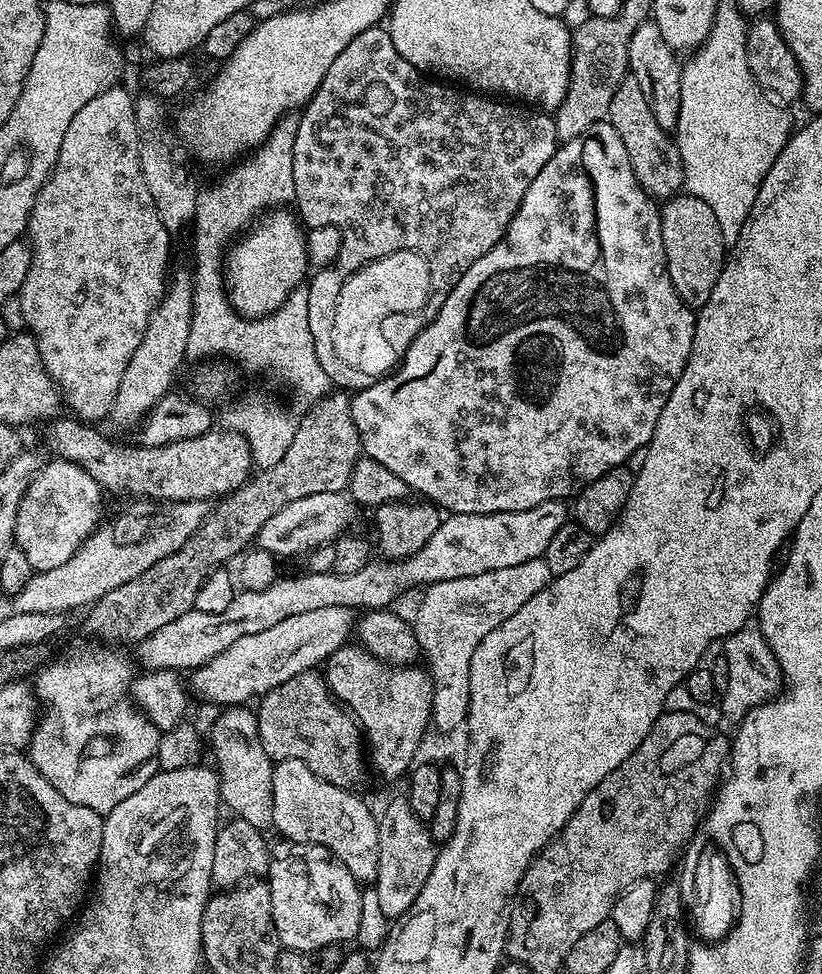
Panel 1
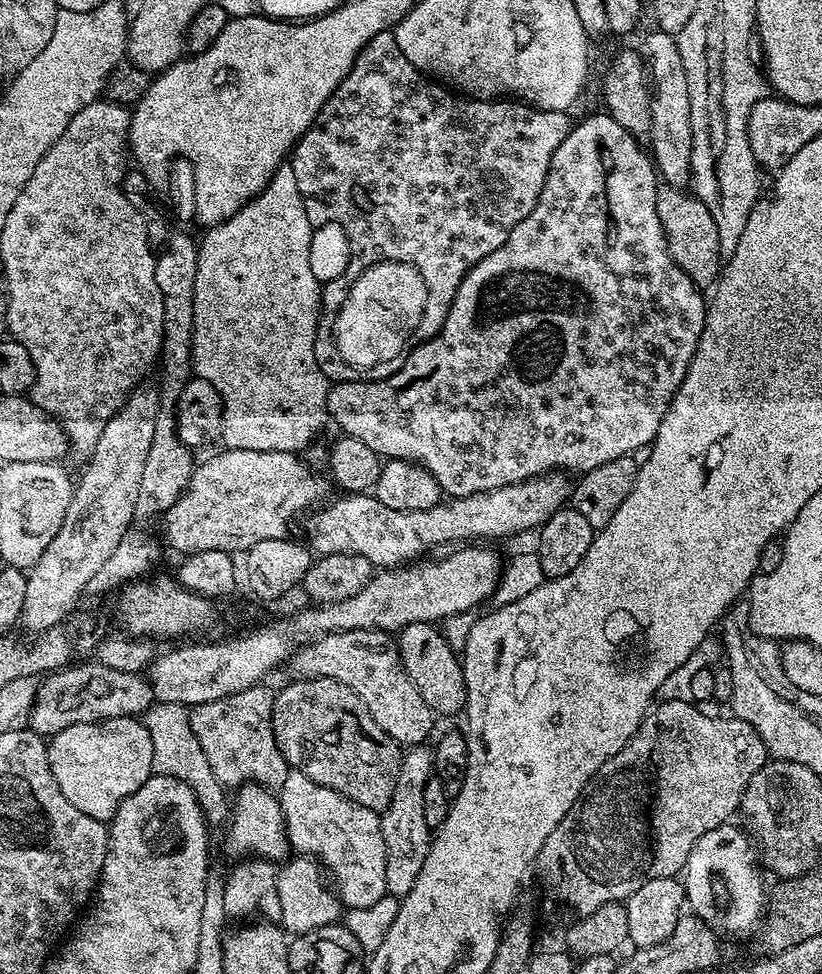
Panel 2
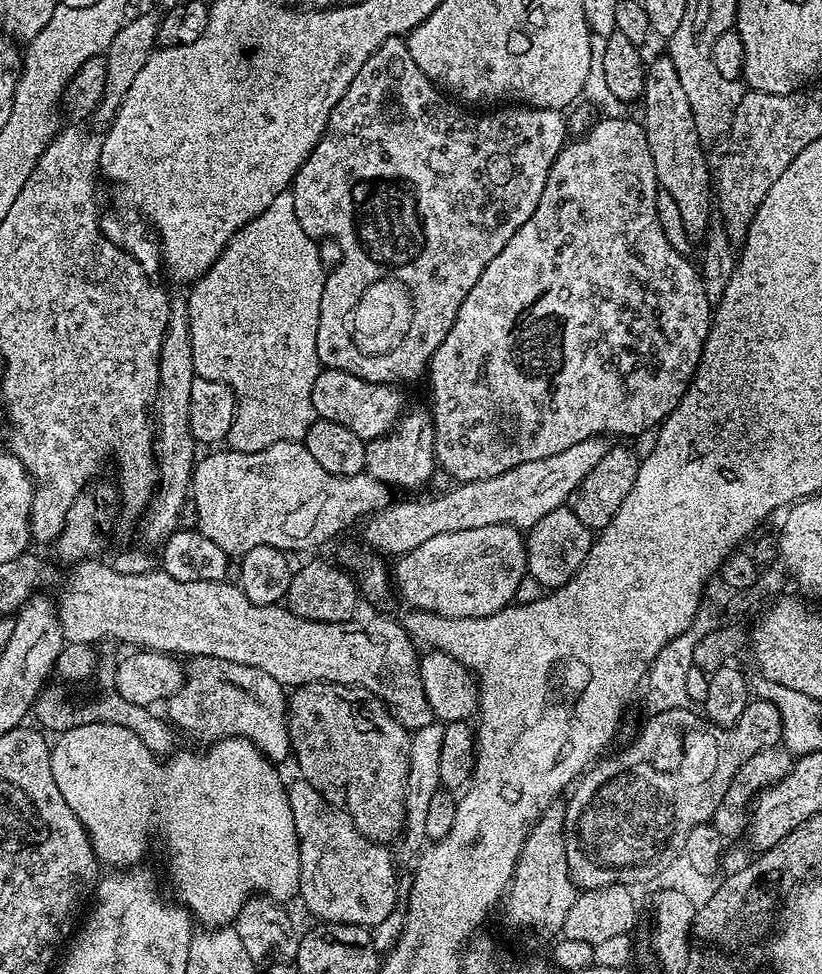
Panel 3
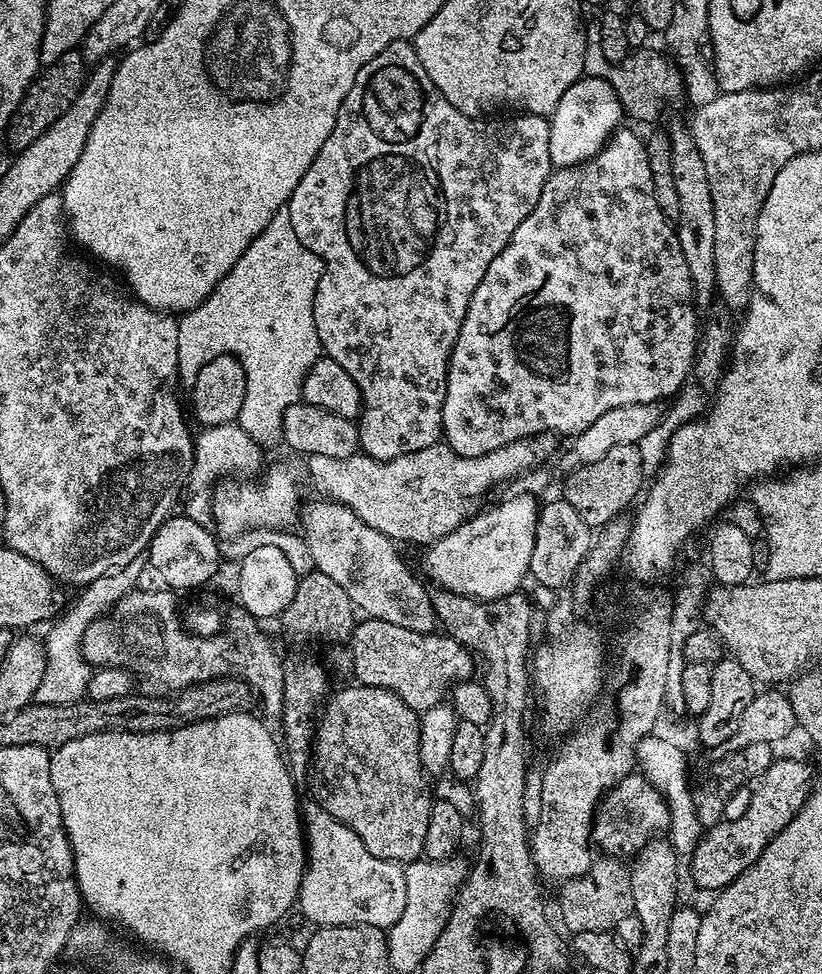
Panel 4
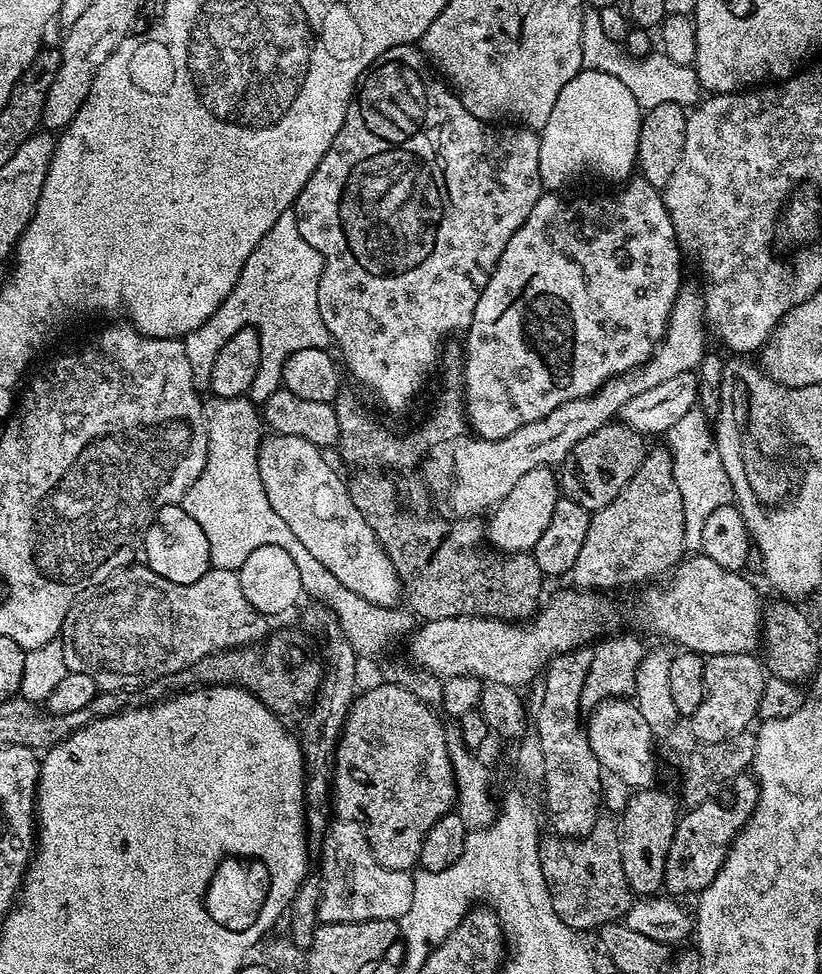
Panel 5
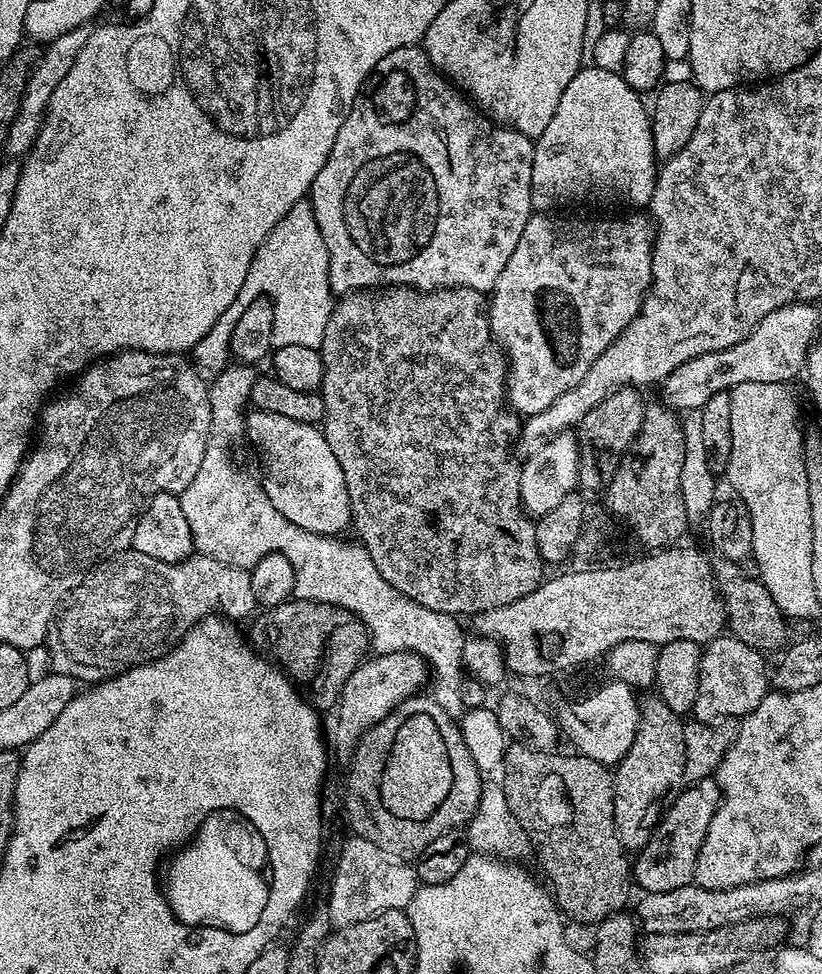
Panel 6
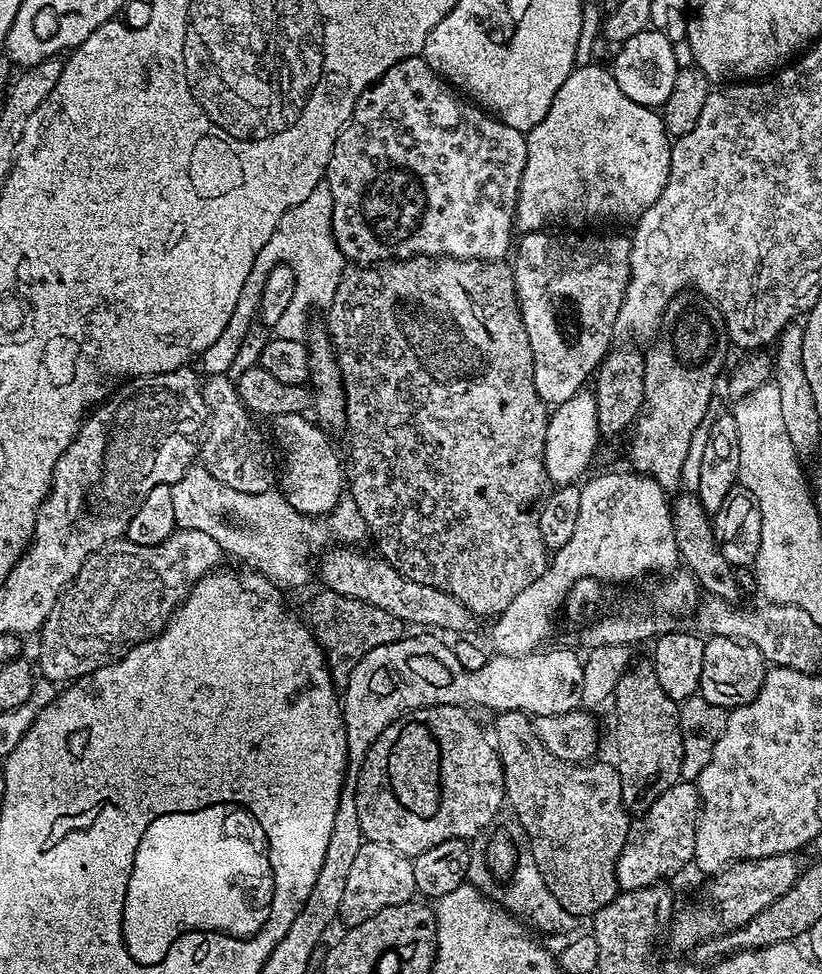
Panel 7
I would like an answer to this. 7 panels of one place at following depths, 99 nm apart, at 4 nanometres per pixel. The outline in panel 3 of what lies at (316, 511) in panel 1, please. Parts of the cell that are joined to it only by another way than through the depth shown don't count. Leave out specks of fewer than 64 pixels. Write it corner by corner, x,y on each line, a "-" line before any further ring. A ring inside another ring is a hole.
591,436
586,438
586,442
574,442
574,446
562,450
562,454
550,454
550,458
522,462
522,466
514,466
514,470
506,470
494,478
457,483
452,486
456,488
441,496
432,496
429,500
389,503
381,512
375,512
363,521
363,543
377,554
399,558
422,546
422,542
429,538
438,534
454,534
454,530
478,530
478,526
499,524
511,524
513,528
527,530
534,526
534,522
538,522
538,518
546,518
550,510
558,510
569,503
572,492
580,487
586,474
598,466
598,458
602,458
609,447
605,437

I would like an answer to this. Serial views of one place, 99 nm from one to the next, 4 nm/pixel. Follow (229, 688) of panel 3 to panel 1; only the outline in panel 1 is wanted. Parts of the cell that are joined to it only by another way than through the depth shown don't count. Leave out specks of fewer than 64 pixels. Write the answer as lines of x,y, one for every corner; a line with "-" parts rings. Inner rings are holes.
228,706
210,729
212,752
216,755
214,767
220,777
220,798
225,809
232,811
237,820
250,822
250,826
261,830
272,824
272,769
274,761
262,750
258,738
256,713
248,706

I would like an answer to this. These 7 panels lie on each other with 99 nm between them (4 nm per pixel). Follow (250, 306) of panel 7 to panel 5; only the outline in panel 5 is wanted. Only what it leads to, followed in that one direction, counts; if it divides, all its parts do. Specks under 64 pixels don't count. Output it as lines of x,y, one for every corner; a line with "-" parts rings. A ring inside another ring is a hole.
295,211
284,212
282,218
270,226
262,242
254,246
250,258
246,258
242,274
238,274
238,282
234,290
230,290
226,302
222,302
222,306
218,306
218,310
198,326
198,330
183,337
186,358
190,361
192,377
197,385
207,385
218,350
222,350
238,330
249,326
259,334
262,350
258,374
254,374
250,393
256,402
270,398
270,394
281,388
282,366
290,354
307,348
328,348
333,338
326,330
326,322
322,322
322,314
318,314
318,282
323,269
324,256
302,238

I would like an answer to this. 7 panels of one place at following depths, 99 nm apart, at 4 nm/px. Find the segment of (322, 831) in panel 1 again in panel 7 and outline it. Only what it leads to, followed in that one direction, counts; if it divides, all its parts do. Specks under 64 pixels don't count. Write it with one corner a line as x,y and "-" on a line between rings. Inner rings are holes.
365,842
350,865
350,875
346,878
346,894
342,894
339,923
344,923
344,926
361,924
366,922
366,918
378,914
378,910
409,903
416,895
412,860
386,846

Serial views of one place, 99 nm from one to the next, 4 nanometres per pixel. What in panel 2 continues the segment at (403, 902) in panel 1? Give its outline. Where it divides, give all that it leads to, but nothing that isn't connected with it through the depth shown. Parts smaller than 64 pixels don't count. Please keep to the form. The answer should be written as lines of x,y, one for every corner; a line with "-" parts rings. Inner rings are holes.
412,746
401,755
398,782
394,786
390,806
384,809
380,817
382,838
386,842
386,886
390,896
403,898
410,894
422,870
422,862
426,862
433,833
426,826
426,817
422,814
422,798
425,794
426,782
430,782
433,778
431,747

